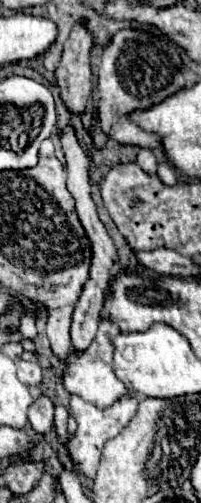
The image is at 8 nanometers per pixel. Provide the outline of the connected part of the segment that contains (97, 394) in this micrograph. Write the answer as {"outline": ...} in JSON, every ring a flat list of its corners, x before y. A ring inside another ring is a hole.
{"outline":[[104,318,102,324,98,326,98,334,96,334,92,346,88,350,84,350,84,354,70,354,66,360,66,370,64,370,64,388,70,394,84,398,86,402,92,402,98,408,108,408,122,396,132,394,114,372,114,360,112,360,114,332,112,332,112,328,114,328,112,322,108,318]]}

